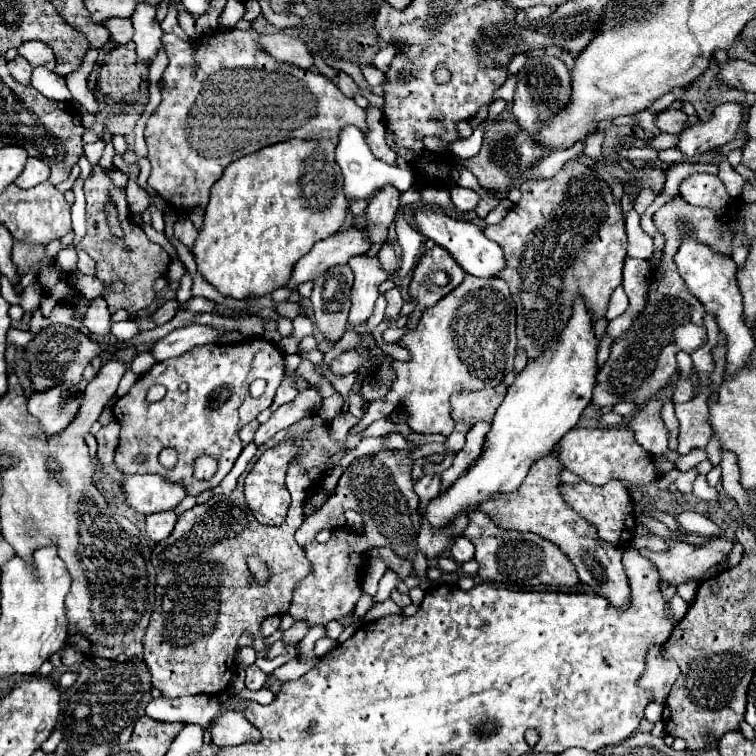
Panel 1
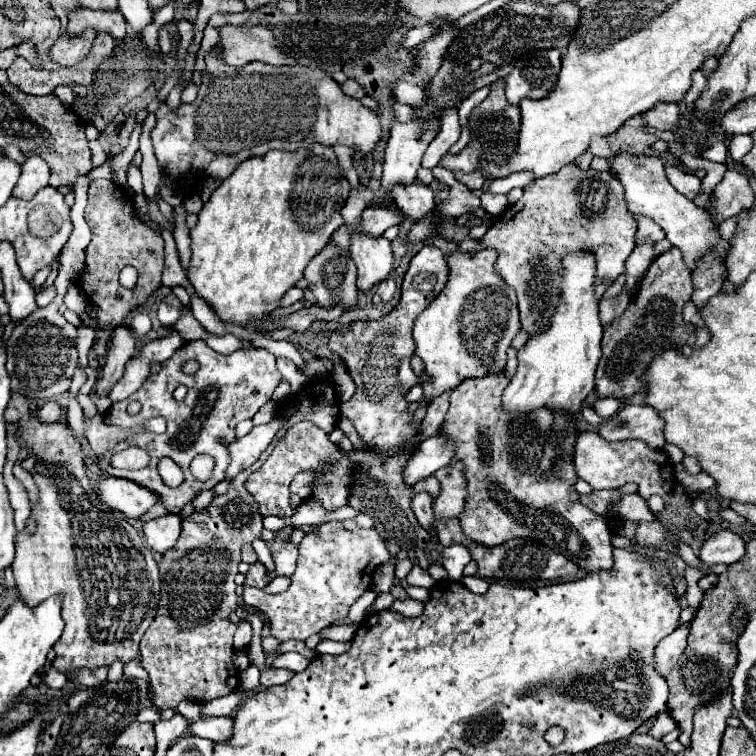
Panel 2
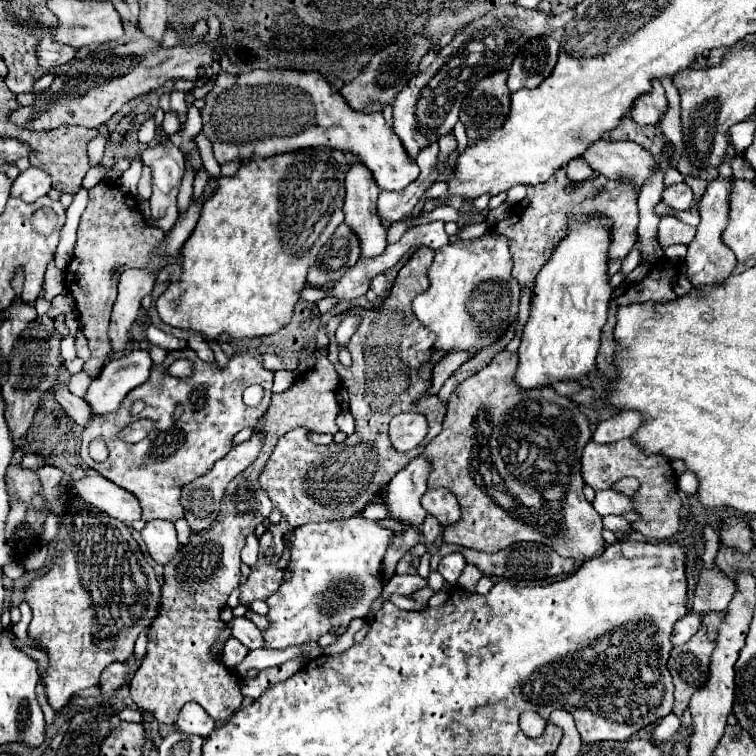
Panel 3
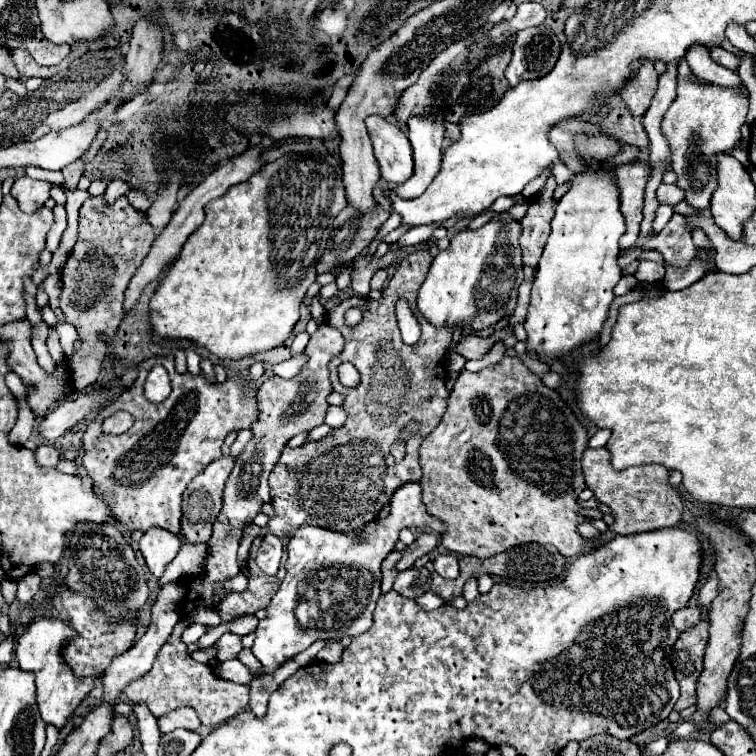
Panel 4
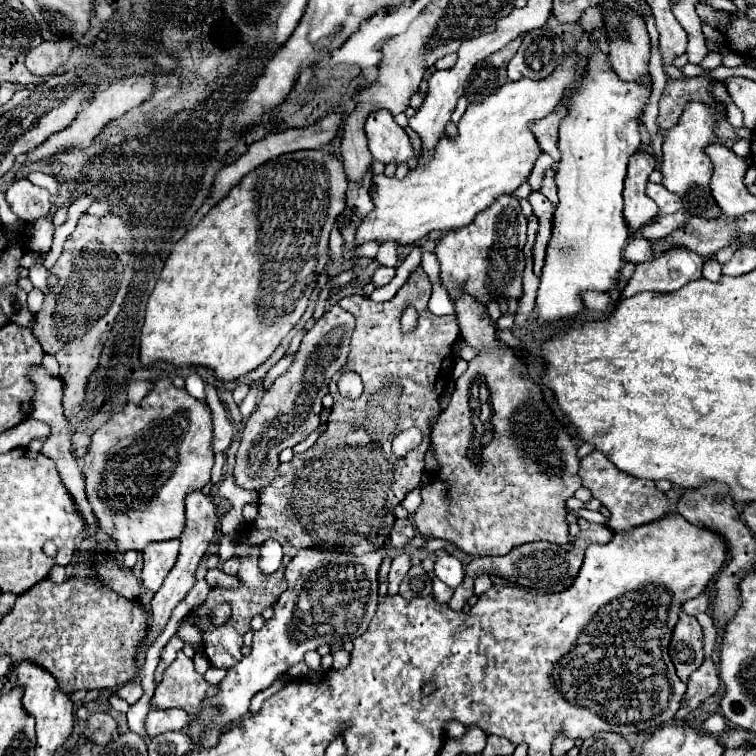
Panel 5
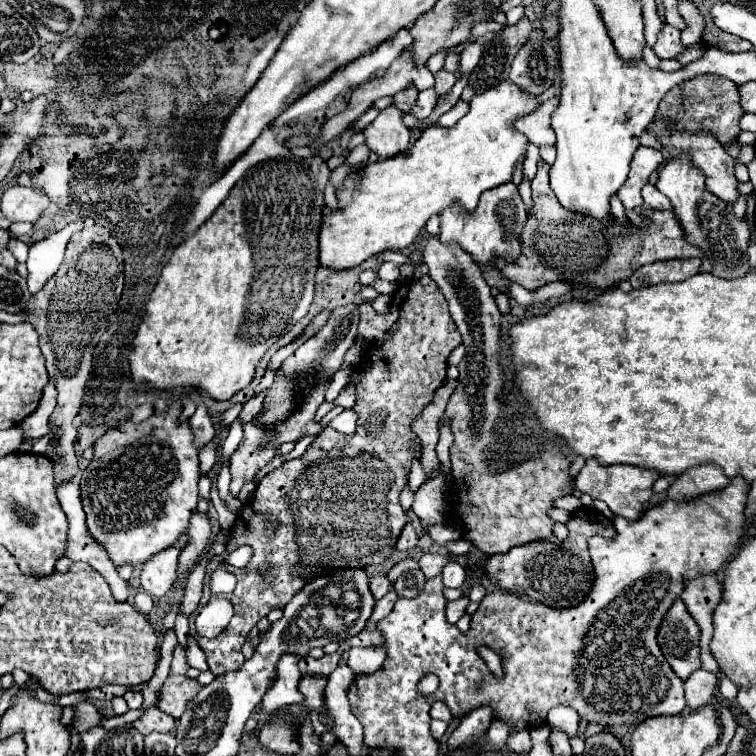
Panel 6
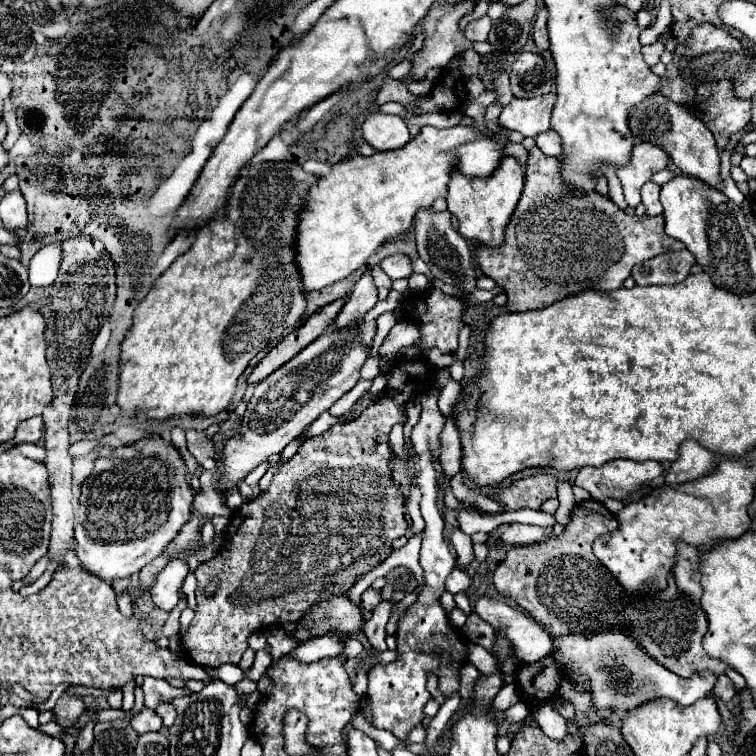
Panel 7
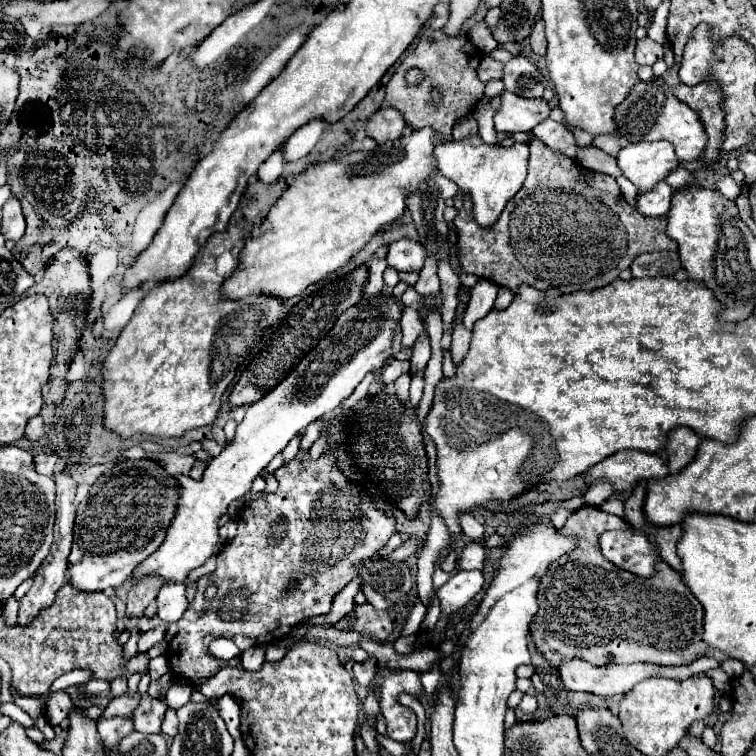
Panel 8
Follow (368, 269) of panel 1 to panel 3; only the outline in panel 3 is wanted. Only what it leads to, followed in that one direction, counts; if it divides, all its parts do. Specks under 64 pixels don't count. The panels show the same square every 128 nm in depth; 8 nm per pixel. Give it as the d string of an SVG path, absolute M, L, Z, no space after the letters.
M354 162L346 174L346 198L344 198L344 222L352 228L352 232L358 236L360 240L360 256L362 258L376 258L380 256L388 242L386 242L386 228L380 224L380 220L376 218L376 200L380 194L380 188L376 186L372 172L360 164Z

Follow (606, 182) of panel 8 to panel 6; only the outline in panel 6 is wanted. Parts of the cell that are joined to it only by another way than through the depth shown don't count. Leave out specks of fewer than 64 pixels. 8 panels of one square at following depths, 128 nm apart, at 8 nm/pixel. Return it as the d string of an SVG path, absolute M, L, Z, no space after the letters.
M538 162L538 172L532 180L532 200L534 200L534 210L528 214L528 222L524 226L524 232L522 232L522 256L516 264L506 264L500 260L500 264L496 264L496 268L506 276L510 278L512 282L524 286L526 290L534 290L534 288L540 288L544 284L550 284L550 282L568 282L572 286L578 286L578 284L586 284L586 286L596 286L596 288L608 288L608 286L618 286L620 280L626 280L630 278L630 274L648 264L648 262L658 262L658 260L670 260L670 258L684 258L684 256L700 256L704 258L704 252L702 248L690 244L684 236L684 230L682 226L678 224L676 216L672 210L664 210L664 212L648 212L648 218L650 218L650 224L644 228L644 230L636 230L632 228L632 232L628 234L620 224L614 222L614 226L608 230L608 228L602 228L602 224L594 218L582 218L580 214L576 212L568 212L560 206L560 202L556 200L552 188L550 188L550 182L548 182L548 170L550 166L546 162Z

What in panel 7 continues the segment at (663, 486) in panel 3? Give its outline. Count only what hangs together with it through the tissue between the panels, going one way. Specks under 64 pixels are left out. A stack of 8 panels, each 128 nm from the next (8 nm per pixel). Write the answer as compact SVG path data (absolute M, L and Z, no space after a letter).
M612 460L600 468L580 468L574 484L588 490L596 502L604 502L608 498L626 502L632 492L640 490L646 482L662 476L662 472L664 468L660 462Z

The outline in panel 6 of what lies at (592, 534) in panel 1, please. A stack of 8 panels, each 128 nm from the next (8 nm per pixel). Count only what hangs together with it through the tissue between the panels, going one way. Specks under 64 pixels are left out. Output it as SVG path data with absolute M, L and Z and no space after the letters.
M438 236L428 238L424 248L424 262L430 268L430 278L446 296L450 314L466 346L466 356L458 364L458 386L450 396L442 416L442 420L450 422L450 430L454 434L454 442L450 446L450 486L454 486L454 500L458 500L456 526L460 528L464 540L472 542L472 546L488 556L504 554L514 546L522 546L534 540L552 538L554 520L548 516L548 512L556 498L568 496L574 490L574 480L570 478L570 460L562 454L558 444L542 442L530 434L530 430L524 426L524 416L512 416L510 430L536 444L536 450L530 454L530 458L502 466L502 462L498 462L498 454L492 450L500 438L498 424L504 420L502 392L508 378L500 364L502 316L490 294L490 286L482 278L480 268L462 248L444 246L440 244Z

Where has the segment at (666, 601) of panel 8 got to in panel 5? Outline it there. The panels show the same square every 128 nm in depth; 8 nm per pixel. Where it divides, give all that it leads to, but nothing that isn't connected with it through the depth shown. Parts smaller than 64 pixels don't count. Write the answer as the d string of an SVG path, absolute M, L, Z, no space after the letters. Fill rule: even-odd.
M584 518L578 520L580 524L580 532L578 538L574 540L574 544L570 548L558 546L558 544L550 544L550 542L530 542L530 544L522 544L512 548L510 554L506 556L494 556L494 558L474 558L468 566L466 566L466 574L464 574L464 582L454 590L454 596L450 598L448 606L452 606L454 610L462 610L462 606L468 602L468 598L472 596L472 588L474 588L474 580L482 574L494 574L500 578L510 580L512 584L518 586L526 586L526 588L536 588L538 592L560 592L564 588L568 588L572 584L572 580L576 578L576 572L582 566L582 558L584 558L584 550L590 544L608 544L612 540L612 534L606 526L602 524L592 524ZM680 612L680 620L674 628L670 642L670 658L682 682L688 682L690 674L702 666L704 634L702 634L702 626L694 616Z

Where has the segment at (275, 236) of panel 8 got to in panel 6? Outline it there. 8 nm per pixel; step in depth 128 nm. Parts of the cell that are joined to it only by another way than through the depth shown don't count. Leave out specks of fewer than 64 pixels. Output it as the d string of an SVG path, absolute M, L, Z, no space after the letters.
M502 82L496 88L490 88L470 100L470 110L462 116L454 128L428 128L422 136L414 142L408 156L394 156L386 160L378 160L370 164L362 180L356 184L352 176L344 180L344 188L336 192L340 208L336 212L324 208L324 222L320 230L320 266L330 270L344 270L362 264L376 252L384 250L404 250L408 248L426 222L434 214L442 214L444 208L452 206L454 202L468 214L472 214L478 206L480 194L512 182L514 168L520 160L526 158L528 138L514 128L514 122L520 116L536 110L540 106L540 96L532 96L530 92L522 92L512 82Z

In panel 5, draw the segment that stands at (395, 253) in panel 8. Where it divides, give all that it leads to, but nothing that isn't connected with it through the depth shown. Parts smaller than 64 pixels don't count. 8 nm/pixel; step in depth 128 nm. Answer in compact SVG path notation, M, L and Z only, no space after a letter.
M380 266L380 268L376 268L376 272L372 274L372 284L374 284L376 288L380 288L380 286L388 284L388 282L394 278L394 274L396 274L396 268Z

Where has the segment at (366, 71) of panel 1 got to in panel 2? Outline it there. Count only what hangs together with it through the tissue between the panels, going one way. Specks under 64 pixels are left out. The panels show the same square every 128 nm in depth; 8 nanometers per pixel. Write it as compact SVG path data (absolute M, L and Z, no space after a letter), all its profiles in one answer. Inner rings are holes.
M406 81L396 82L393 91L396 100L401 104L423 106L428 103L428 98L423 94L424 91ZM444 108L440 112L441 130L439 134L430 142L424 158L422 158L422 166L432 170L434 166L438 166L440 158L450 150L450 146L454 142L458 142L460 138L460 122L458 122L458 110L456 108Z

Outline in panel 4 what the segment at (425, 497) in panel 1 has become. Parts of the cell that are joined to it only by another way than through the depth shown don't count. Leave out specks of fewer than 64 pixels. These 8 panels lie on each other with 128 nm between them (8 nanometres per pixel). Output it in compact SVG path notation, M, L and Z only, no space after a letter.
M424 532L422 536L418 536L418 538L404 550L402 560L398 562L398 570L410 568L410 566L416 562L416 558L432 552L432 550L436 548L436 544L438 544L438 536L436 536L434 532Z

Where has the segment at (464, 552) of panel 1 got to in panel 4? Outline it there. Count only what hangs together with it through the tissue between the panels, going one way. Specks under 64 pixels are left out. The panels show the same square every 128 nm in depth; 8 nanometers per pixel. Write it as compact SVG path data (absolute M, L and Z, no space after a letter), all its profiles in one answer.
M440 554L434 560L434 570L442 576L442 578L456 578L458 576L458 558L454 554Z

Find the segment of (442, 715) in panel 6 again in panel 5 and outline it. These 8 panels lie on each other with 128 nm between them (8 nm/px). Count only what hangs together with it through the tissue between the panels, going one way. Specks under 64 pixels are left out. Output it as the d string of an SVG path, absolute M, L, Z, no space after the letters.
M448 722L446 724L446 738L450 738L450 740L460 740L462 736L466 734L466 726L462 726L460 722Z

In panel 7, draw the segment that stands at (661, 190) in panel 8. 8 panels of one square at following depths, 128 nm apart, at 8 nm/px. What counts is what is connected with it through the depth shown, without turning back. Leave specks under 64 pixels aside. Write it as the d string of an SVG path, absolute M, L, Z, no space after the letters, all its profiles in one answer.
M646 182L642 186L642 204L646 206L646 214L648 216L658 216L664 210L662 204L660 204L658 192L660 192L660 186L654 184L654 182Z

